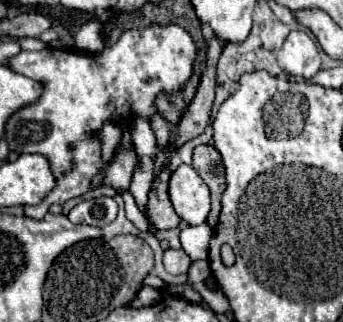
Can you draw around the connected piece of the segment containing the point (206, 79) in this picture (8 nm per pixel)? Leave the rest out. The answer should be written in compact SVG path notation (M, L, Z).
M214 36L210 40L206 72L200 78L200 86L198 86L198 92L196 92L192 104L188 106L180 124L176 126L176 134L178 134L180 144L202 134L210 122L210 110L212 110L214 88L216 88L216 64L218 64L218 58L220 58L220 52L224 50L224 46L226 46L226 40L220 40L218 36Z

